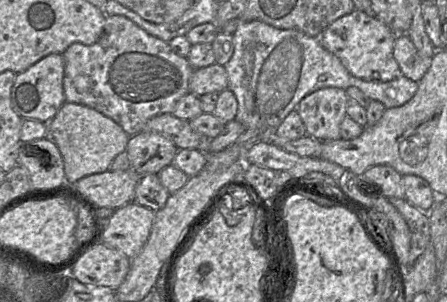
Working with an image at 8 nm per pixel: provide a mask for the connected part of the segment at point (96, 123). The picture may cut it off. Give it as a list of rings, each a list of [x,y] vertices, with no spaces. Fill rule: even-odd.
[[[65,102],[48,123],[48,136],[55,142],[62,155],[66,181],[71,184],[85,176],[109,170],[115,157],[127,149],[130,138],[111,118],[90,107],[69,102]]]

